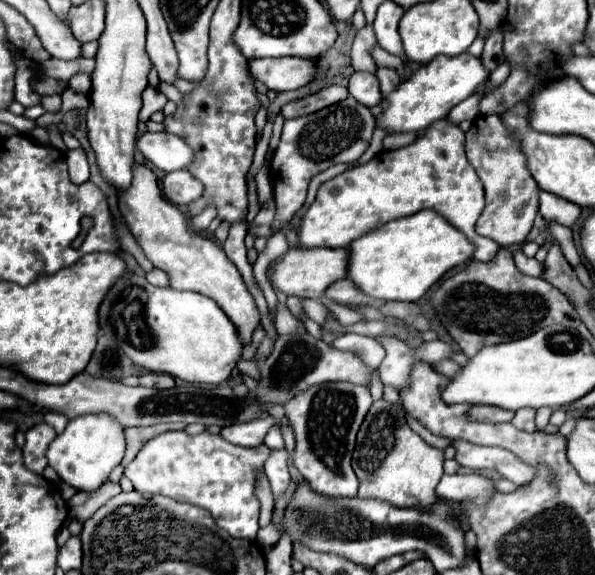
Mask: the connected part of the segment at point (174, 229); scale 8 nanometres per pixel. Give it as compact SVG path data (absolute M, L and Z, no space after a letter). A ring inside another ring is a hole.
M146 166L134 168L132 186L118 194L118 206L126 226L142 246L146 258L168 274L170 286L174 290L192 290L212 298L236 326L240 342L244 346L250 344L256 326L260 326L260 310L252 294L246 290L238 268L212 238L192 232L188 218L162 196L156 176Z

